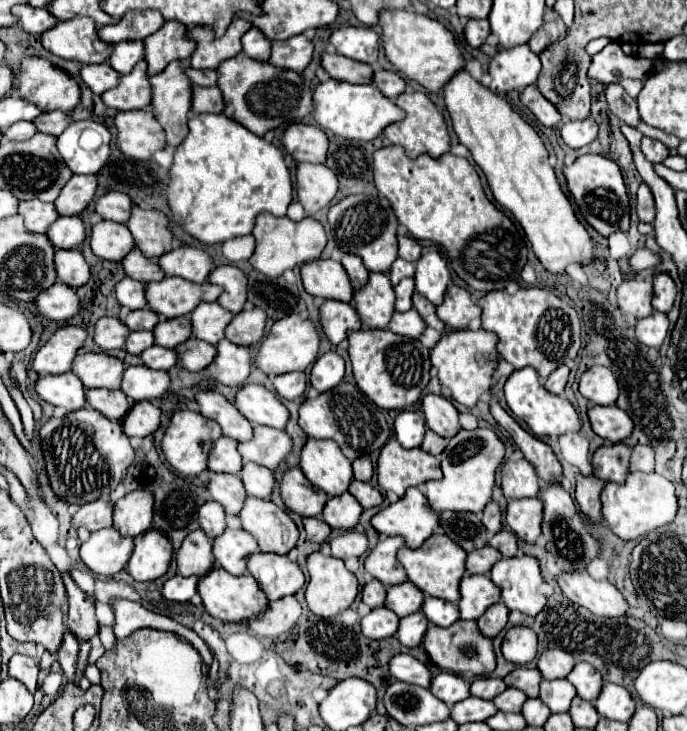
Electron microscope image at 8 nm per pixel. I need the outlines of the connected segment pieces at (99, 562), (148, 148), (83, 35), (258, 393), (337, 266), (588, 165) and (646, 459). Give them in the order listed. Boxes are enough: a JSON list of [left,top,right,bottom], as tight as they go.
[[81,528,133,578],[117,110,163,160],[43,16,111,64],[235,384,289,430],[301,260,353,302],[563,154,629,236],[629,446,655,472]]

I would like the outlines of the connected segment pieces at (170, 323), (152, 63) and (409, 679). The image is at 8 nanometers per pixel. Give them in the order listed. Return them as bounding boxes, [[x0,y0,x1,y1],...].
[[155,316,191,348],[143,20,195,76],[389,654,431,686]]

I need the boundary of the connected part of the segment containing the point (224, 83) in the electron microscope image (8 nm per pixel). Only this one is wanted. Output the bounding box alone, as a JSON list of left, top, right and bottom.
[217,54,313,136]

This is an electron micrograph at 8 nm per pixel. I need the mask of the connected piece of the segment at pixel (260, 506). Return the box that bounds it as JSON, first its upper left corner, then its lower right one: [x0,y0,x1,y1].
[239,496,299,554]

